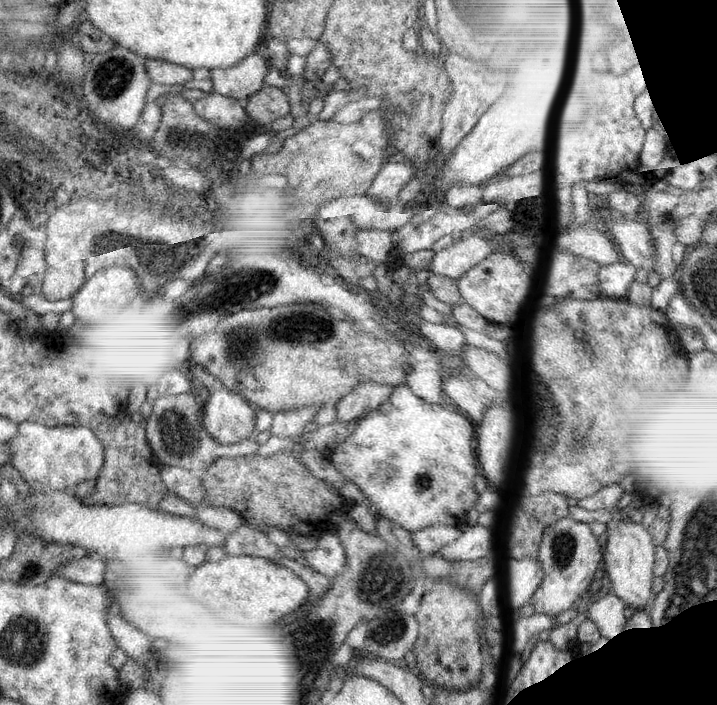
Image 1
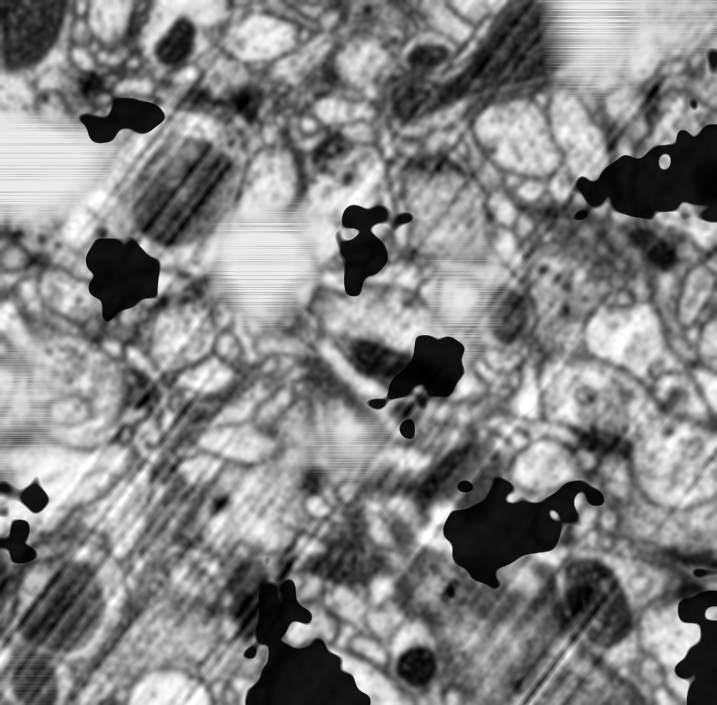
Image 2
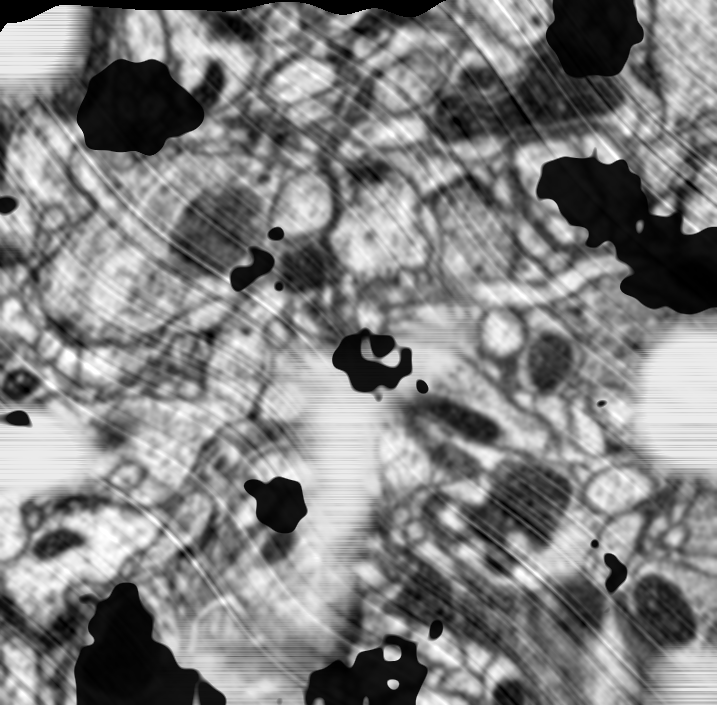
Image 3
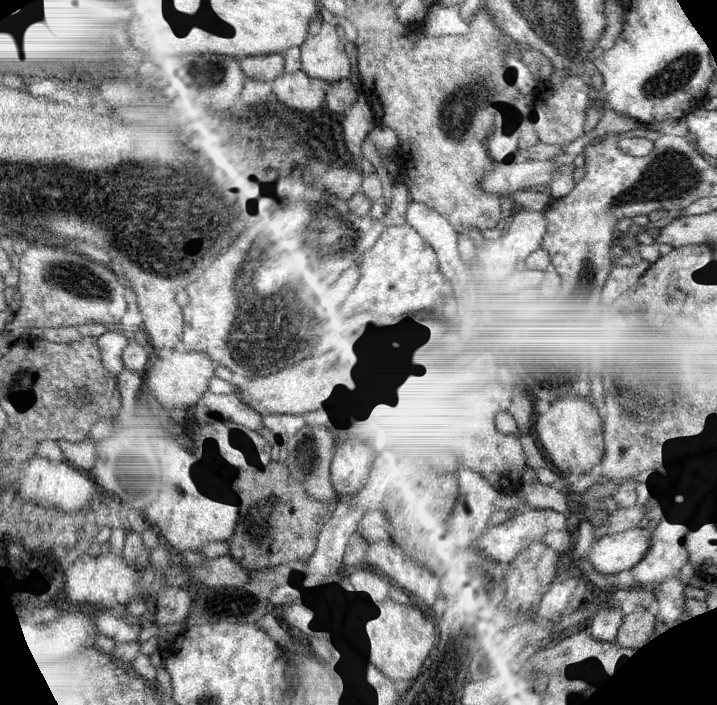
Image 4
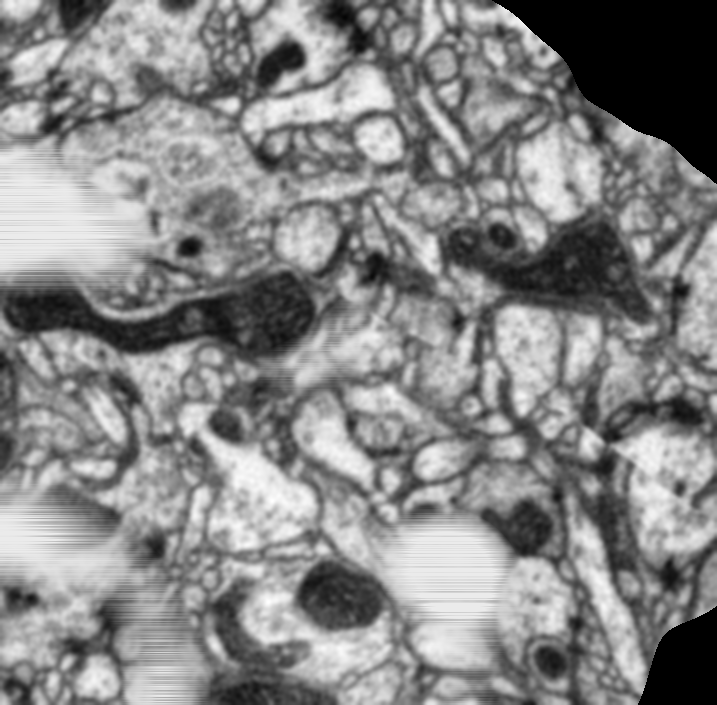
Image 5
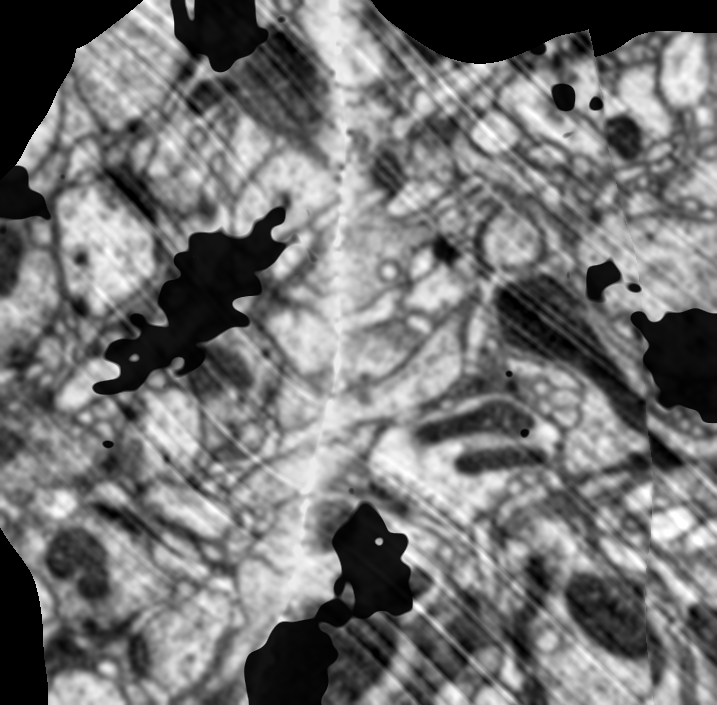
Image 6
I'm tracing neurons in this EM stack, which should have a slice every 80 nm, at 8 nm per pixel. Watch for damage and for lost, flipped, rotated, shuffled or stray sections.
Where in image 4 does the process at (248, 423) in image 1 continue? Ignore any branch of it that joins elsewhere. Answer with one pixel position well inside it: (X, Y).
(350, 468)

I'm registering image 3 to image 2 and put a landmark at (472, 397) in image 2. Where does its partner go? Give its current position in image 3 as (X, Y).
(521, 437)

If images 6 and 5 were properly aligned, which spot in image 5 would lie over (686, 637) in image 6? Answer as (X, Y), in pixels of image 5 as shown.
(9, 474)

